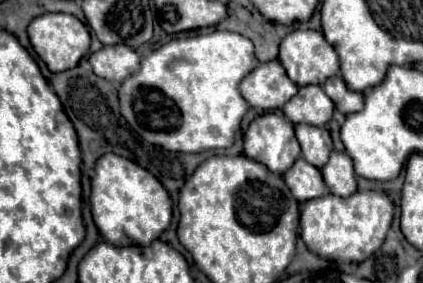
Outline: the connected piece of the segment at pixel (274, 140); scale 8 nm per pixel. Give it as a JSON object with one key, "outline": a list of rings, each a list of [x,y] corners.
{"outline":[[[269,112],[257,116],[243,134],[245,156],[267,166],[275,174],[283,174],[301,156],[293,124]]]}

